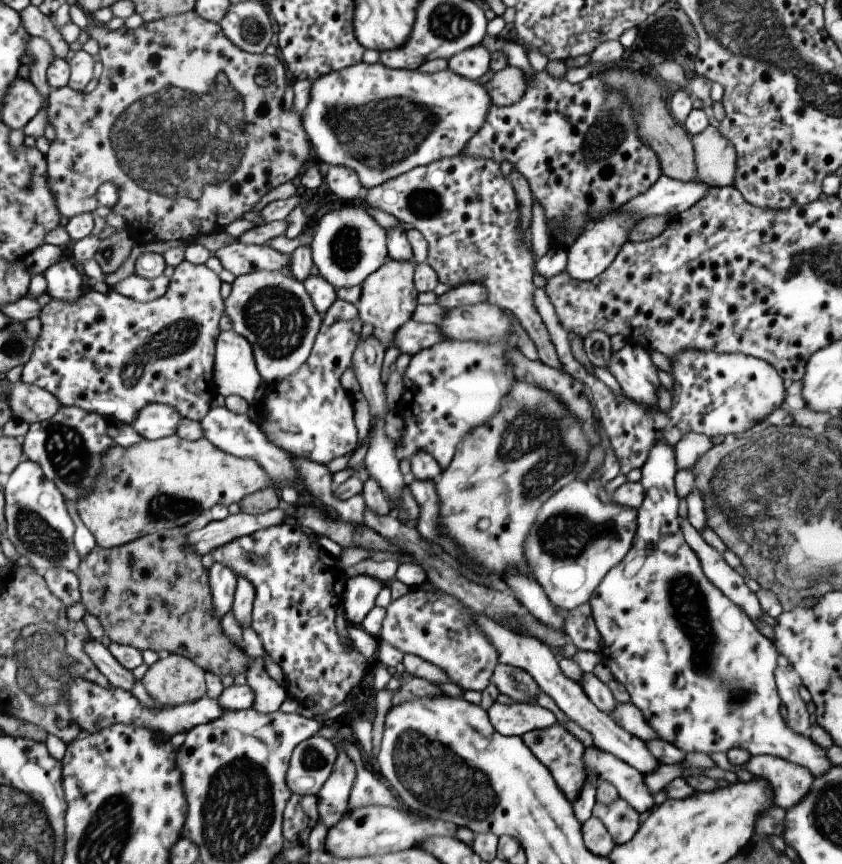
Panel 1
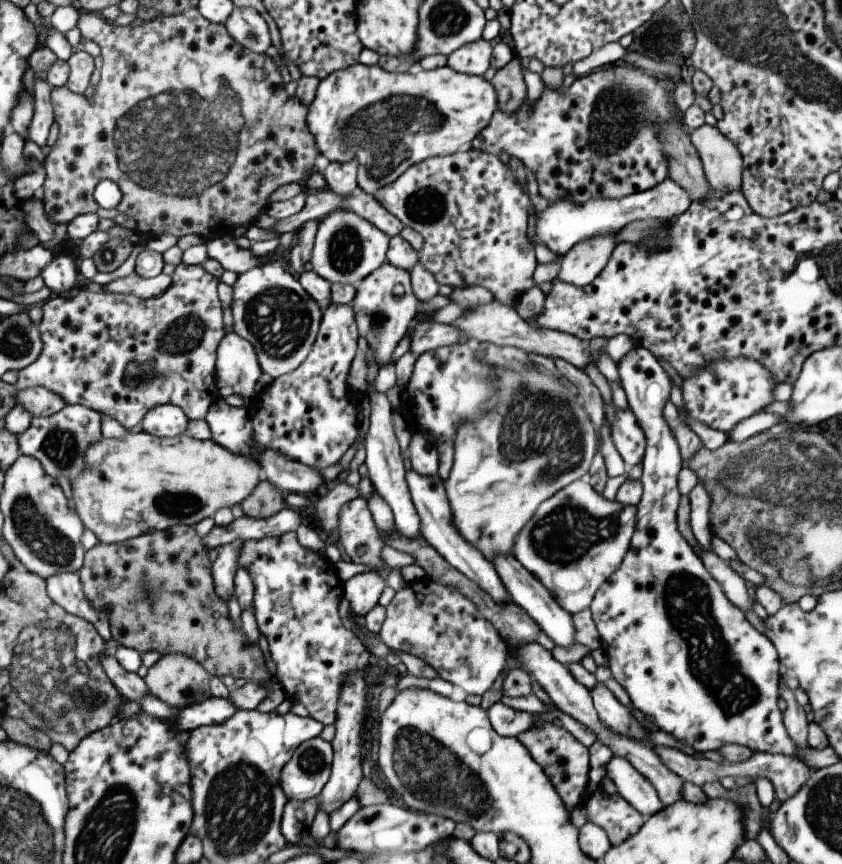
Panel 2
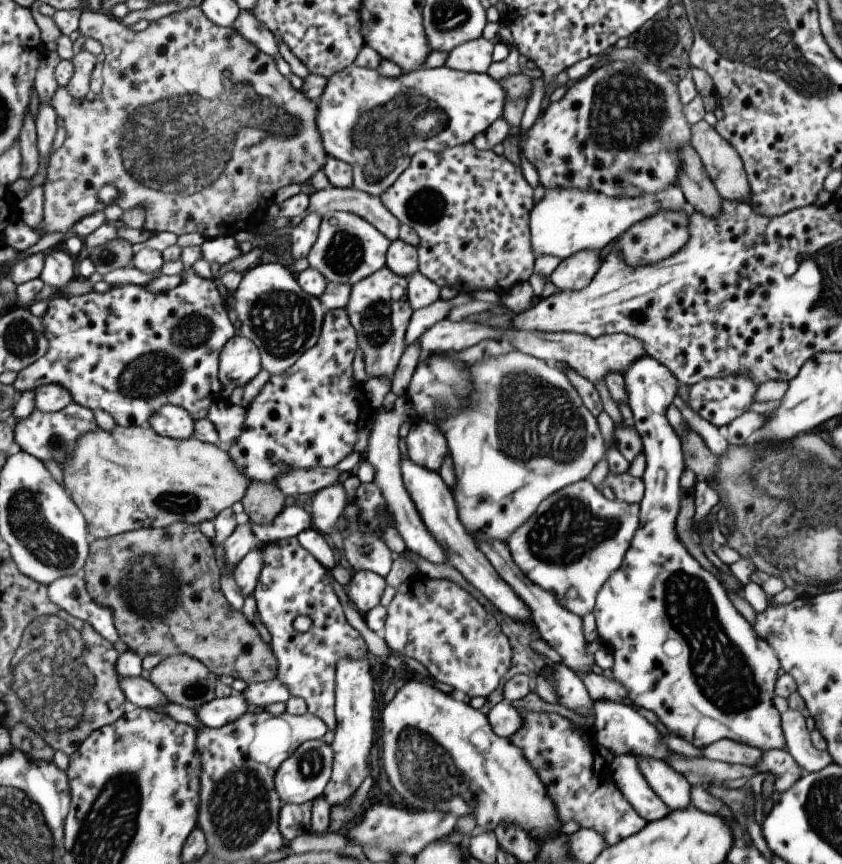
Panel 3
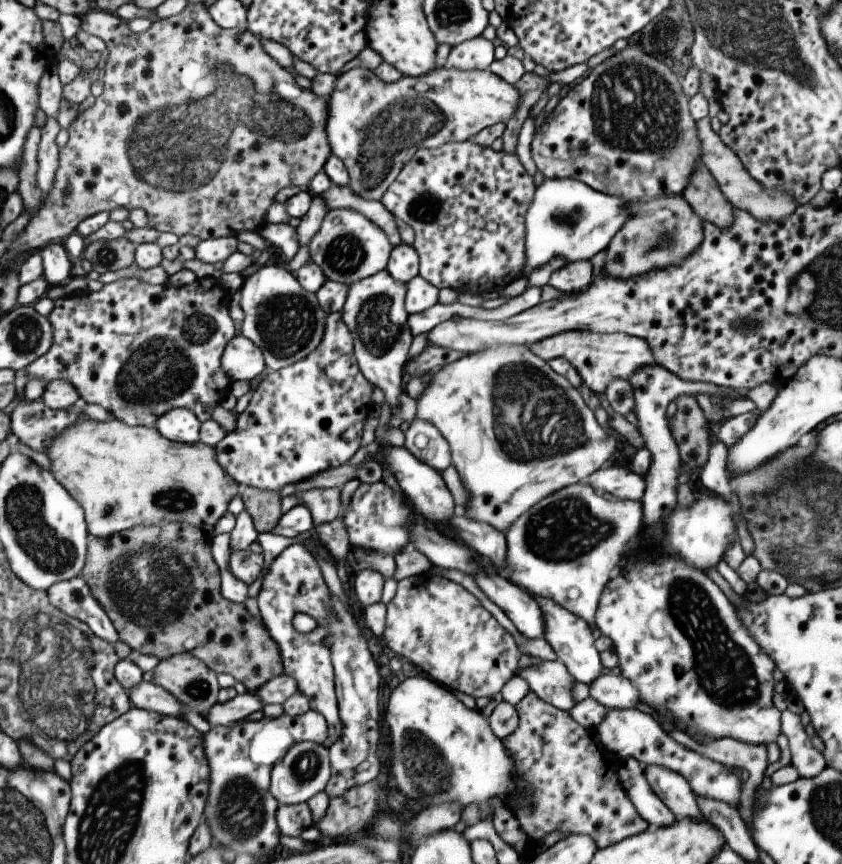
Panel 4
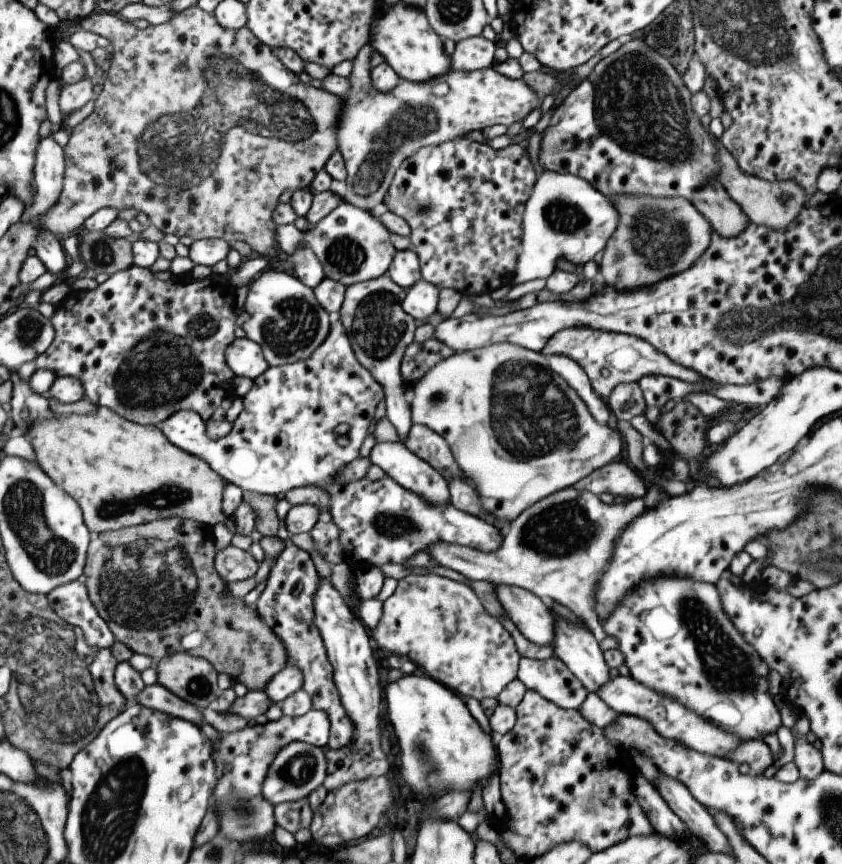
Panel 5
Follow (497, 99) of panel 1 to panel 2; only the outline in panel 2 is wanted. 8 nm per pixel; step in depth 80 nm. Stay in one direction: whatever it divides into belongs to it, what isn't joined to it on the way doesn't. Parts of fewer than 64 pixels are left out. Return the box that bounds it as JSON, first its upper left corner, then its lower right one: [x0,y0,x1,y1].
[490,56,527,114]

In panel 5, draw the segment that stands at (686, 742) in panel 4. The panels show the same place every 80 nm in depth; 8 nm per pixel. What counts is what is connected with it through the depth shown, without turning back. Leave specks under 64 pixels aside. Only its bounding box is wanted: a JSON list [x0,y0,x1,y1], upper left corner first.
[723,740,772,775]

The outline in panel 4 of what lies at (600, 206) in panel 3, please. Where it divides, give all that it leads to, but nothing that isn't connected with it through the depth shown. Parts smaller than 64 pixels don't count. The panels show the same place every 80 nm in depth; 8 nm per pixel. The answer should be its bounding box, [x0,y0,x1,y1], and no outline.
[523,179,630,276]

